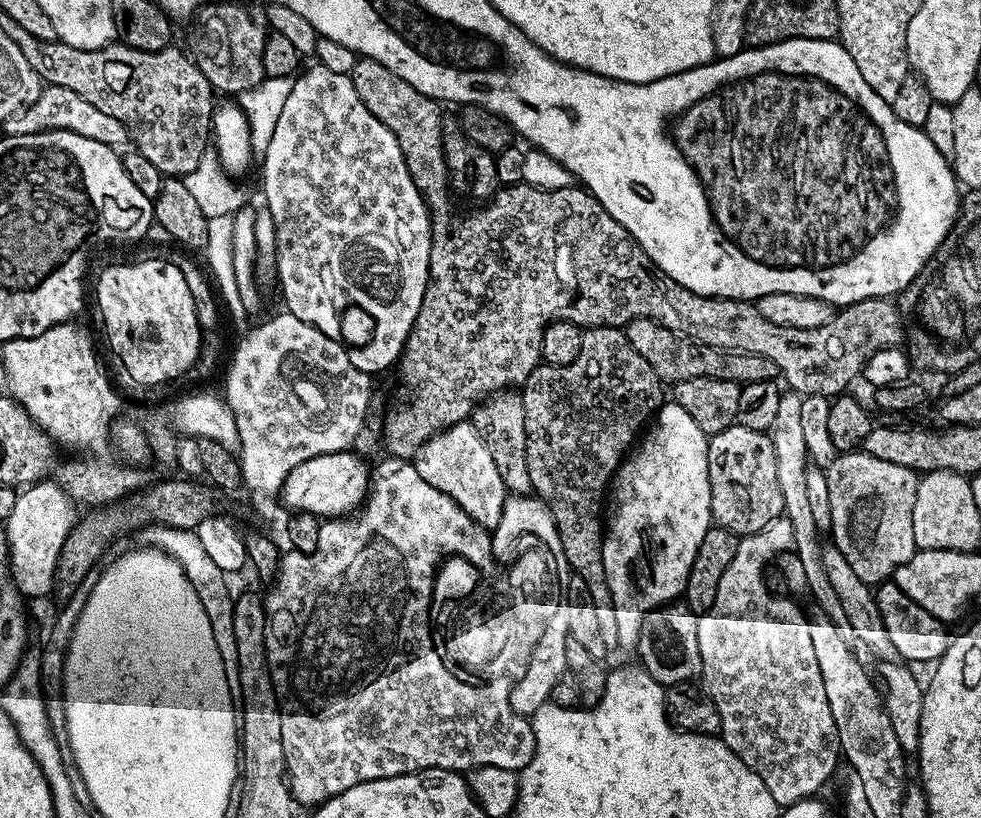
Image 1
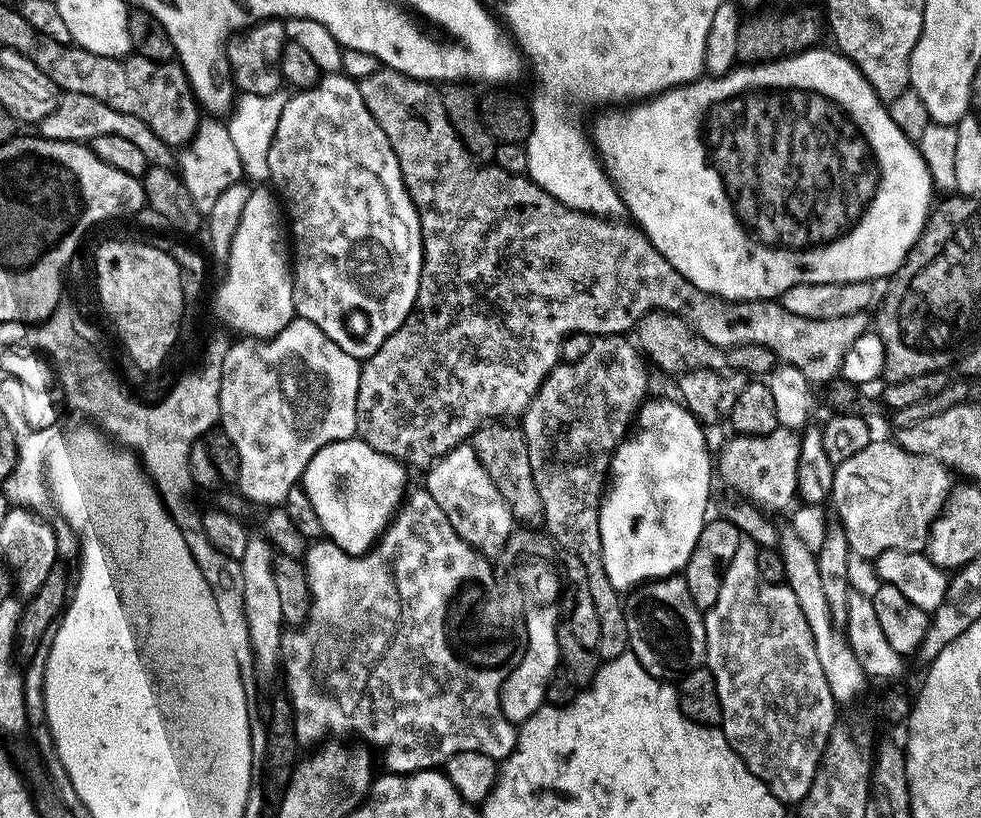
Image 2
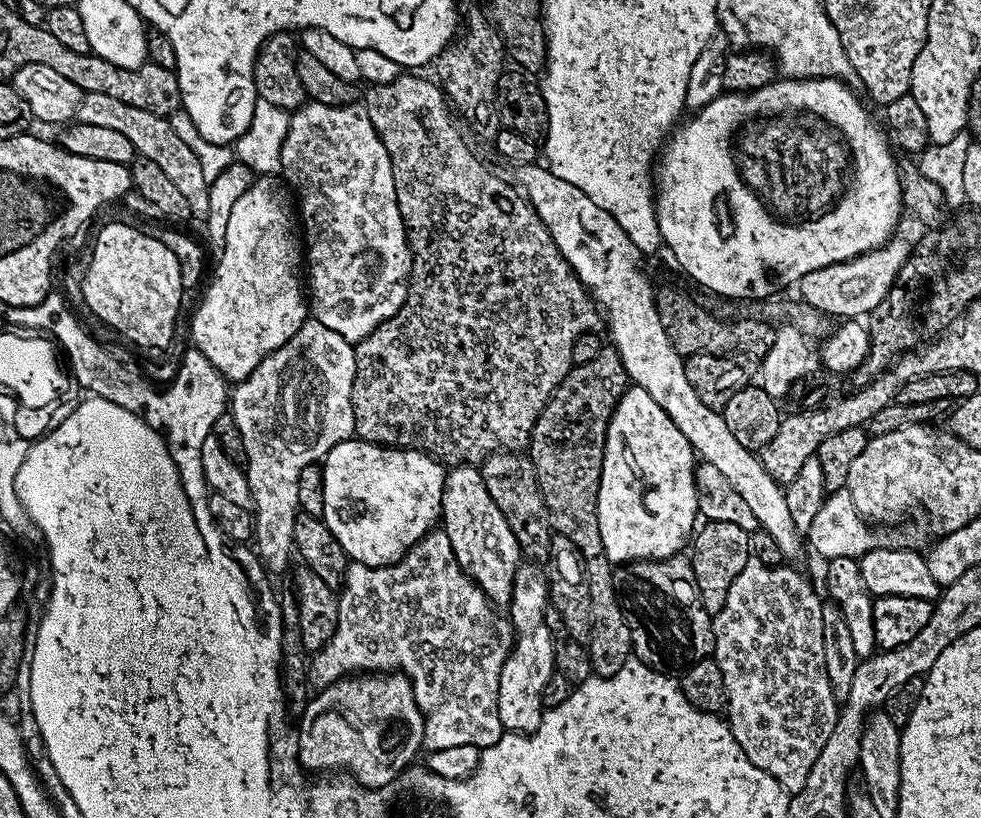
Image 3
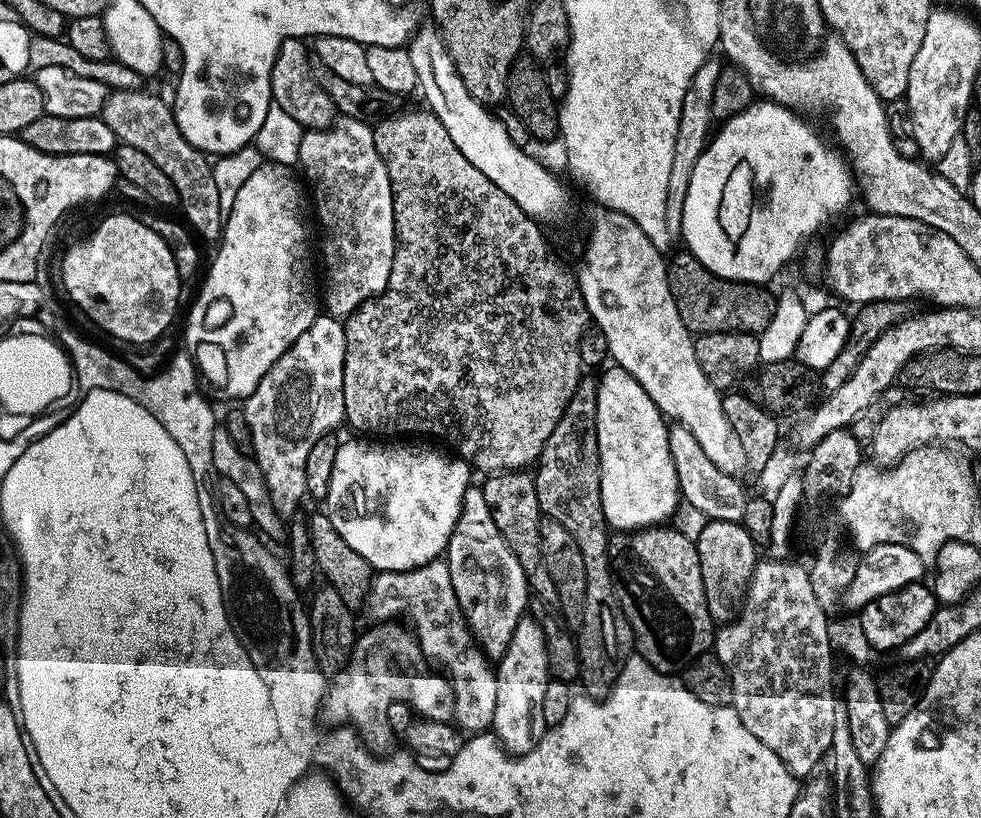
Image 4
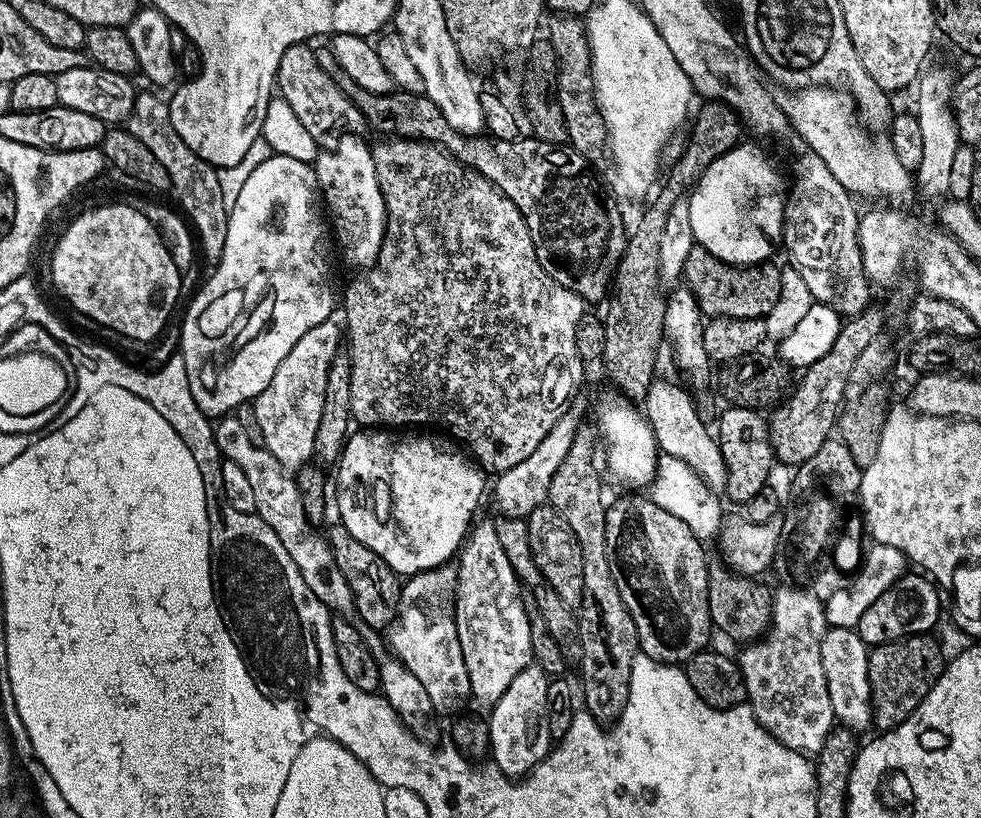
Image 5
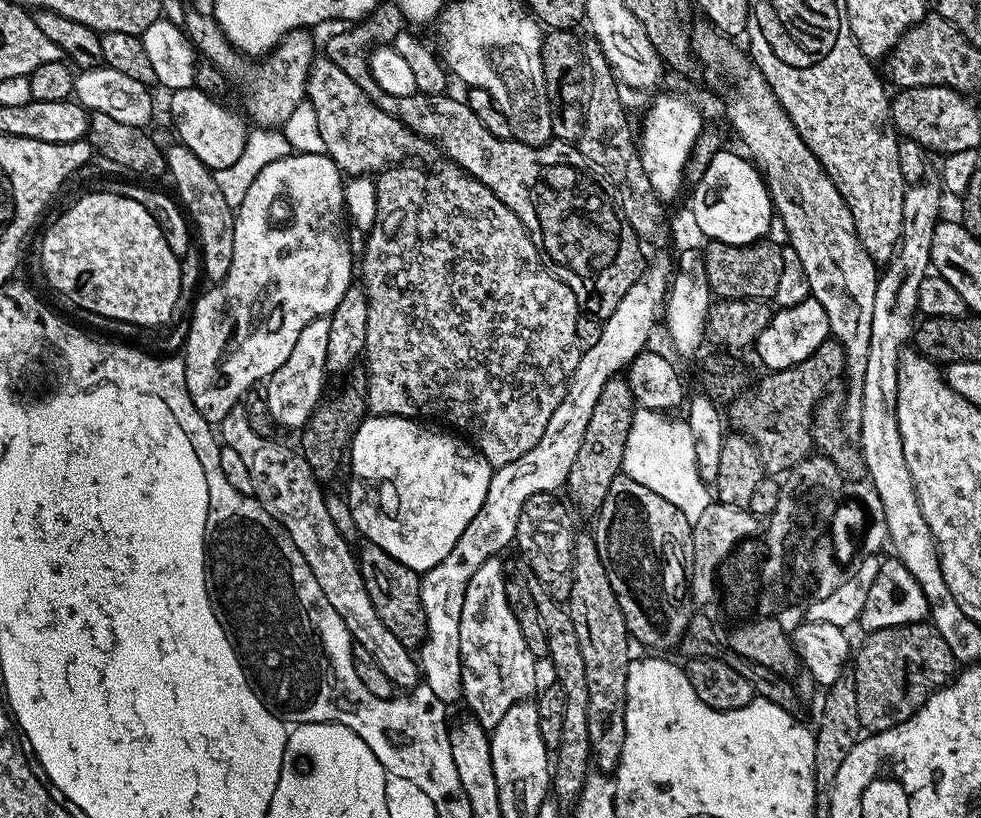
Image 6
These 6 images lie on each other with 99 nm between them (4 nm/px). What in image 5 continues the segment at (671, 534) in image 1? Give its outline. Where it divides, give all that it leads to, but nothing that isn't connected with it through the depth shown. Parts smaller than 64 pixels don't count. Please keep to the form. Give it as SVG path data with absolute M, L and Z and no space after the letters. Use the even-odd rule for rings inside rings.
M623 394L608 396L600 408L599 433L602 444L608 447L608 468L616 480L629 484L629 489L644 490L656 477L658 463L658 447L655 432L649 424L645 413L633 401Z

